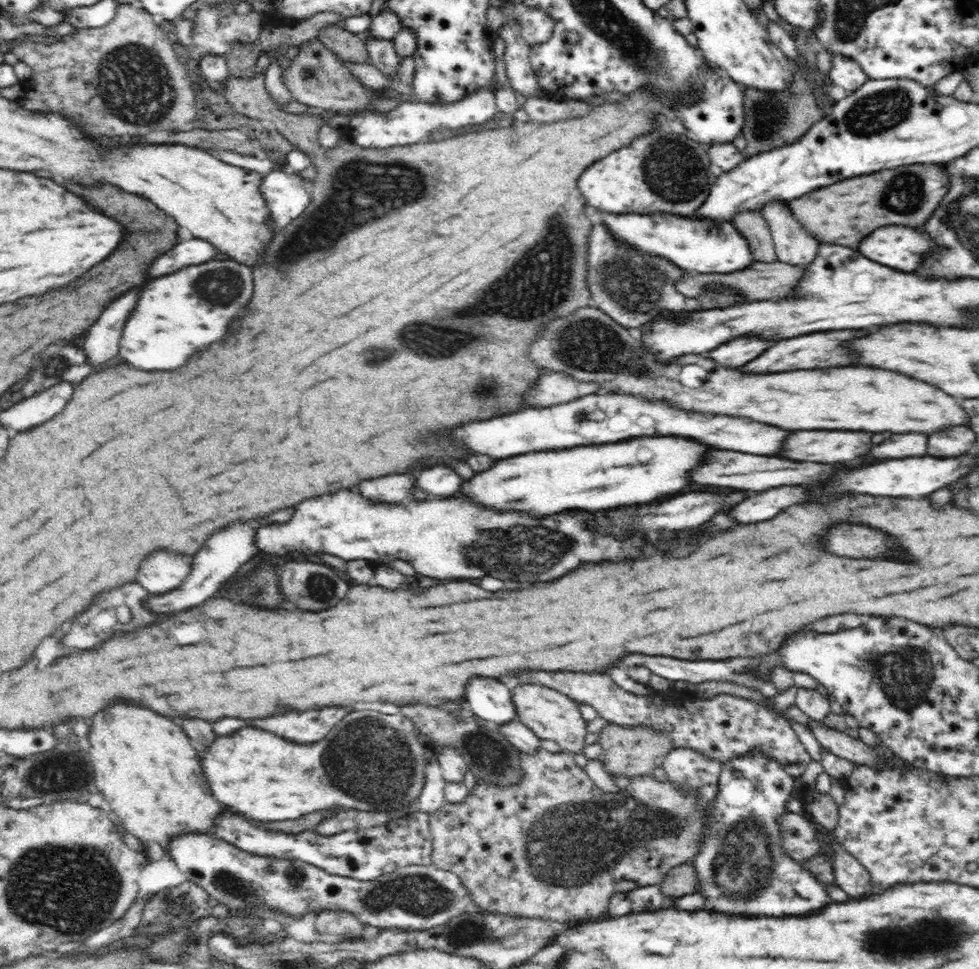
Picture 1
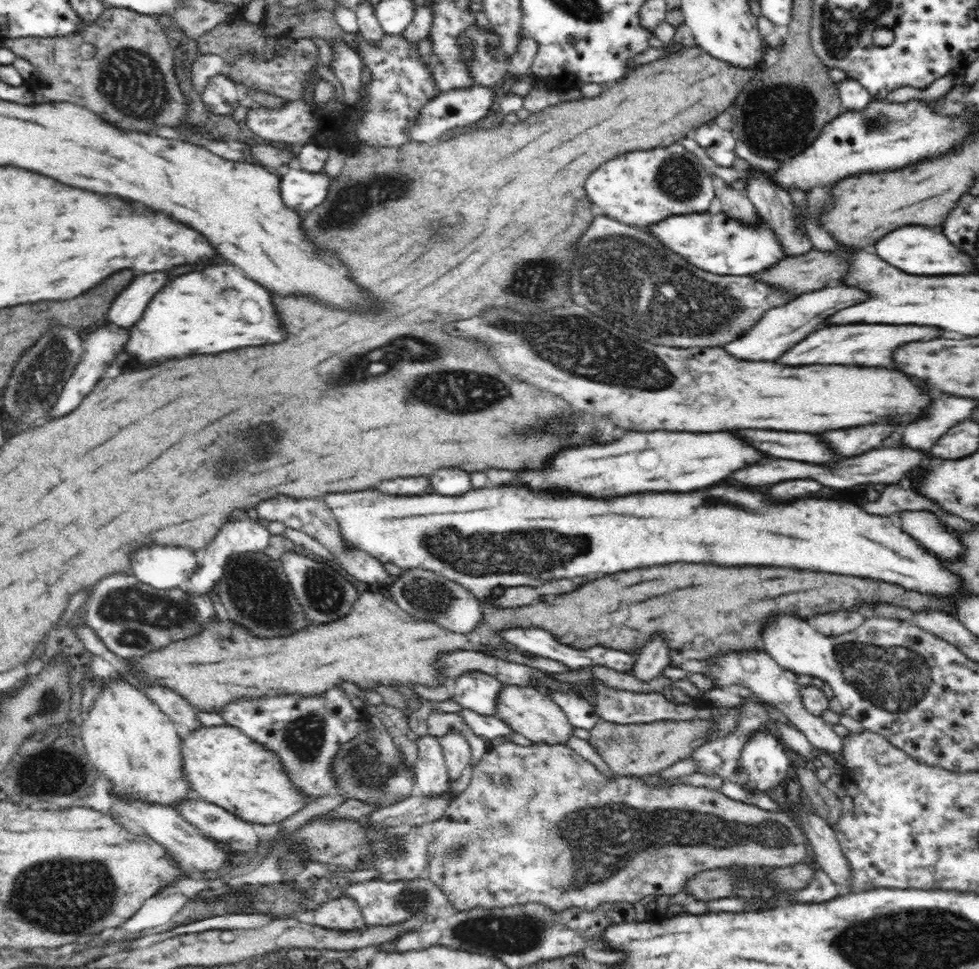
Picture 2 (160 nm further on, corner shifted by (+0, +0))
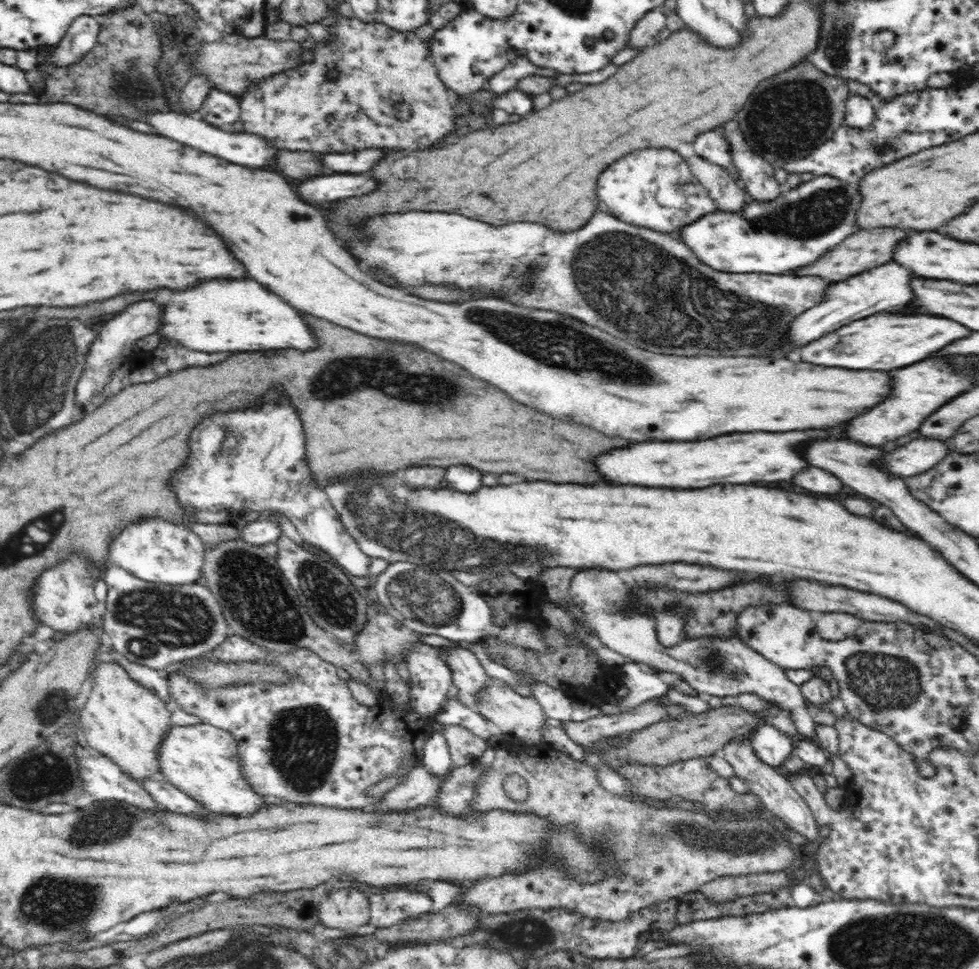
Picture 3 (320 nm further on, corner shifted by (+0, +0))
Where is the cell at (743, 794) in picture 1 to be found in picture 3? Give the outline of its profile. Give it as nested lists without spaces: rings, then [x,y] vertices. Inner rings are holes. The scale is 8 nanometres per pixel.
[[[768,723],[762,724],[754,730],[748,739],[752,744],[755,756],[774,768],[782,766],[795,748],[793,740],[784,731],[780,731],[779,728]]]

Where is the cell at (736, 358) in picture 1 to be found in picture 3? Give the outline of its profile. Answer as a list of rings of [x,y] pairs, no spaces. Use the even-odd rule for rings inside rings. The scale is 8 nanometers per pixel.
[[[888,262],[884,266],[872,268],[868,272],[862,272],[858,276],[852,276],[844,282],[834,284],[832,288],[828,288],[826,300],[820,306],[806,310],[790,324],[788,344],[784,344],[776,354],[782,352],[782,356],[788,356],[794,360],[796,358],[794,352],[798,348],[802,348],[804,344],[808,344],[812,340],[818,340],[820,336],[826,336],[854,320],[862,320],[866,316],[880,314],[880,312],[896,312],[900,308],[904,308],[906,304],[910,304],[910,300],[914,300],[914,292],[910,288],[912,278],[914,278],[914,272],[902,268],[898,262]]]

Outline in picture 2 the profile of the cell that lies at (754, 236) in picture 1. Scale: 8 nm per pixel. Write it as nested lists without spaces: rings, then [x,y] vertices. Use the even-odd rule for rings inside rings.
[[[730,185],[716,186],[715,193],[720,200],[721,211],[728,216],[740,221],[758,225],[760,216],[752,201],[747,198],[744,189]]]

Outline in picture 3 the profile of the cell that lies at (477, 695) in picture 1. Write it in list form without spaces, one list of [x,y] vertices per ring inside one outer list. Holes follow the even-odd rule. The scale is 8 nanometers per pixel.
[[[459,646],[442,647],[441,659],[452,671],[453,685],[459,690],[457,698],[461,698],[466,706],[475,708],[477,692],[493,681],[480,660],[470,650]]]

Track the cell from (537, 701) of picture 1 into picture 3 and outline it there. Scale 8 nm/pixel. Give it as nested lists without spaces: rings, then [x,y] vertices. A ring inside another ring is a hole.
[[[491,683],[477,692],[475,702],[477,704],[474,709],[486,720],[494,722],[503,734],[514,734],[514,730],[516,730],[516,738],[524,739],[531,746],[542,745],[541,730],[546,727],[544,720],[547,718],[534,696],[522,697],[507,685],[496,686]]]

